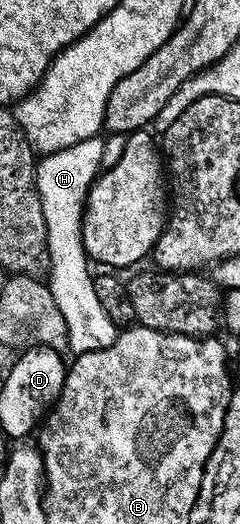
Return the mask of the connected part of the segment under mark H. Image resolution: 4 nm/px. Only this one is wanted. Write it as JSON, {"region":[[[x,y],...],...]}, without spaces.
{"region":[[[97,136],[82,144],[74,144],[74,148],[41,157],[35,167],[36,194],[40,197],[42,216],[48,229],[46,256],[49,261],[58,261],[56,278],[94,276],[84,247],[84,208],[88,205],[88,193],[92,191],[105,165],[102,139],[103,137]]]}

